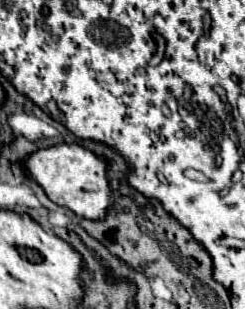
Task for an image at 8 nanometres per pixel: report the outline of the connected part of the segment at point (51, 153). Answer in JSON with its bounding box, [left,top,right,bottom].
[21,143,111,219]

